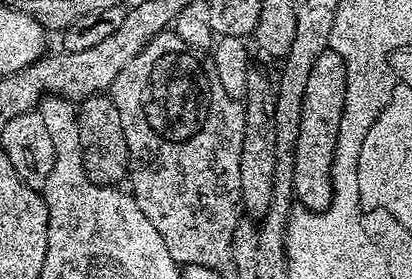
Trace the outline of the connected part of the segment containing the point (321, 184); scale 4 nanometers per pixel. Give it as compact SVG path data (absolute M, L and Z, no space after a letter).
M332 50L324 51L316 58L312 72L304 86L302 113L299 118L298 137L294 147L294 195L302 199L307 209L325 210L330 205L330 167L336 150L336 134L340 130L340 118L344 114L346 93L346 67Z

